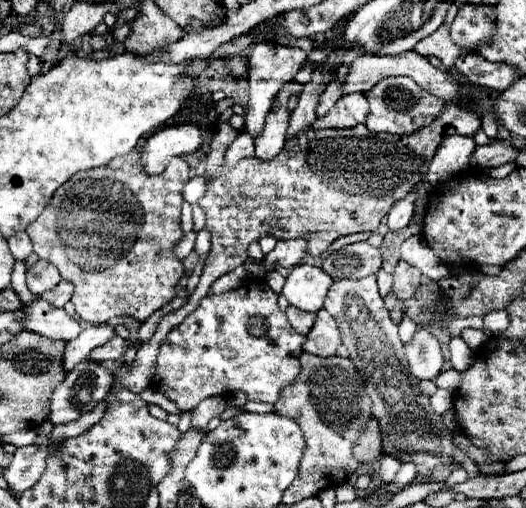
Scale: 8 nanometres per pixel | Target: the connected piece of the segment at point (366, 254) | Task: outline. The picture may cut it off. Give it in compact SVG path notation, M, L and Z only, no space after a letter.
M367 241L353 243L341 251L329 255L323 263L323 269L333 279L361 279L381 269L383 257L377 247L371 247Z

